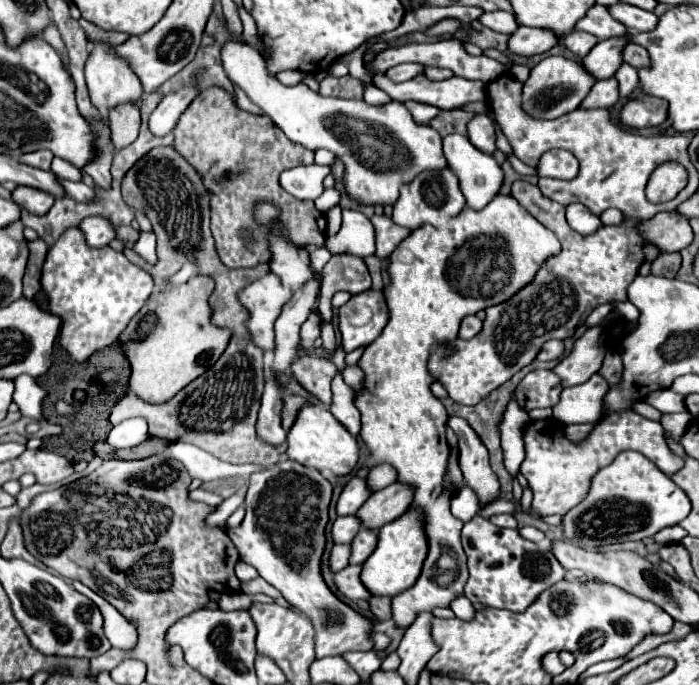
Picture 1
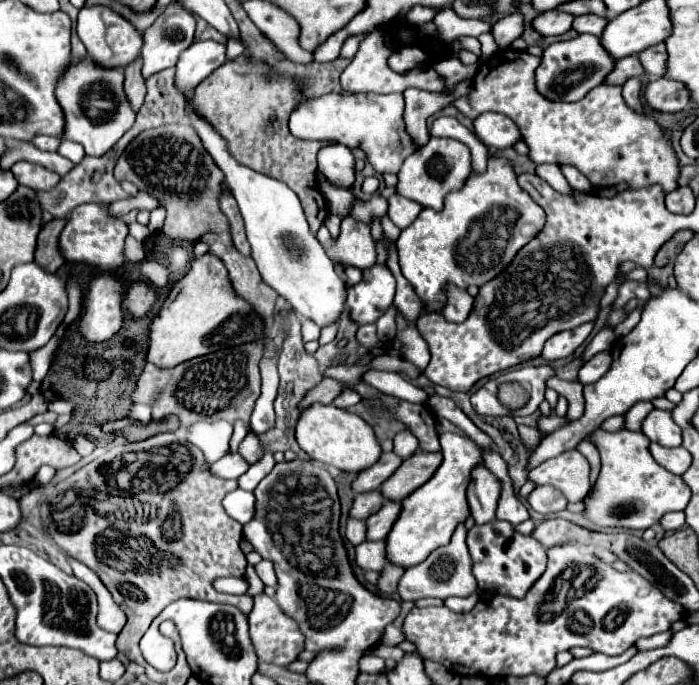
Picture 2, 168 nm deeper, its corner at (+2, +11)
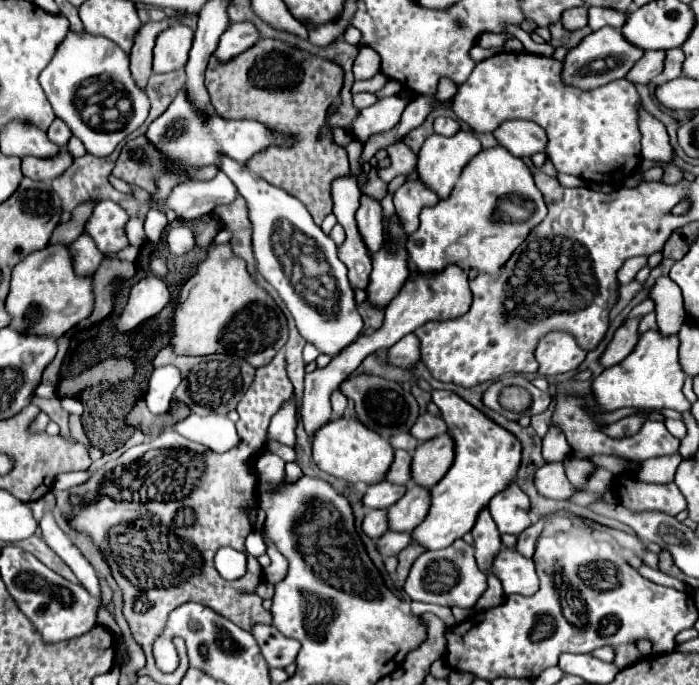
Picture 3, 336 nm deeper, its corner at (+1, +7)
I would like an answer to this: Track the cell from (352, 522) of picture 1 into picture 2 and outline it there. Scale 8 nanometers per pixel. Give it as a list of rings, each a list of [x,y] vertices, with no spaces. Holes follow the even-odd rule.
[[[378,490],[374,492],[366,492],[366,494],[358,494],[348,510],[348,518],[356,518],[356,520],[366,520],[370,514],[378,512],[380,506],[384,504],[384,498],[380,496]]]

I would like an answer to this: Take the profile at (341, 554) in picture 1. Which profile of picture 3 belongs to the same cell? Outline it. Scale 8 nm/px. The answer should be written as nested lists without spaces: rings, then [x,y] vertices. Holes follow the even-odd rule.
[[[369,510],[363,520],[363,532],[371,538],[381,538],[389,530],[387,510]]]

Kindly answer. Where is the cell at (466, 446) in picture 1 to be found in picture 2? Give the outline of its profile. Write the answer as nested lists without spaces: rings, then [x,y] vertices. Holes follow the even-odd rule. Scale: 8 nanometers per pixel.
[[[478,464],[478,468],[472,470],[466,498],[476,524],[492,520],[496,504],[500,500],[500,480],[496,480],[496,476],[492,476],[492,472],[484,464]]]

